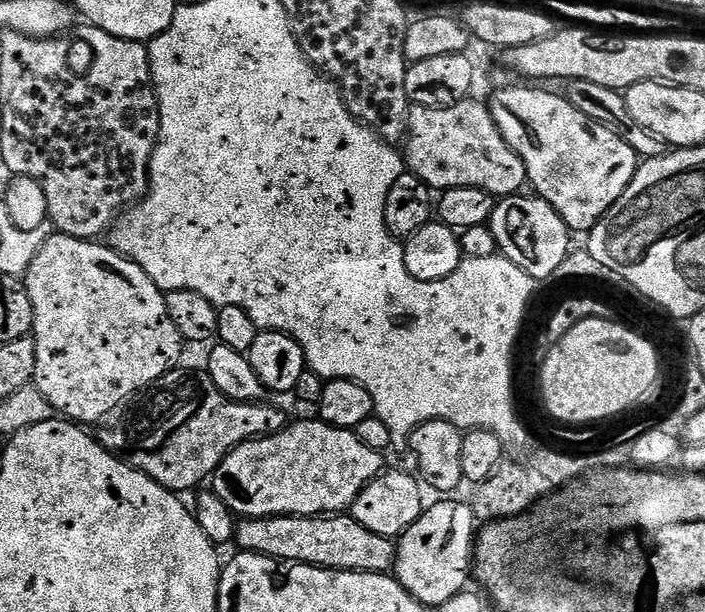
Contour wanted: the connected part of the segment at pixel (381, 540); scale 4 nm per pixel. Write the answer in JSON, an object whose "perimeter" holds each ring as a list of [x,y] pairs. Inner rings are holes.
{"perimeter":[[[351,514],[322,516],[267,516],[261,520],[241,519],[236,526],[234,544],[241,552],[256,552],[281,562],[313,564],[339,572],[393,571],[396,545],[389,537],[368,530]]]}

